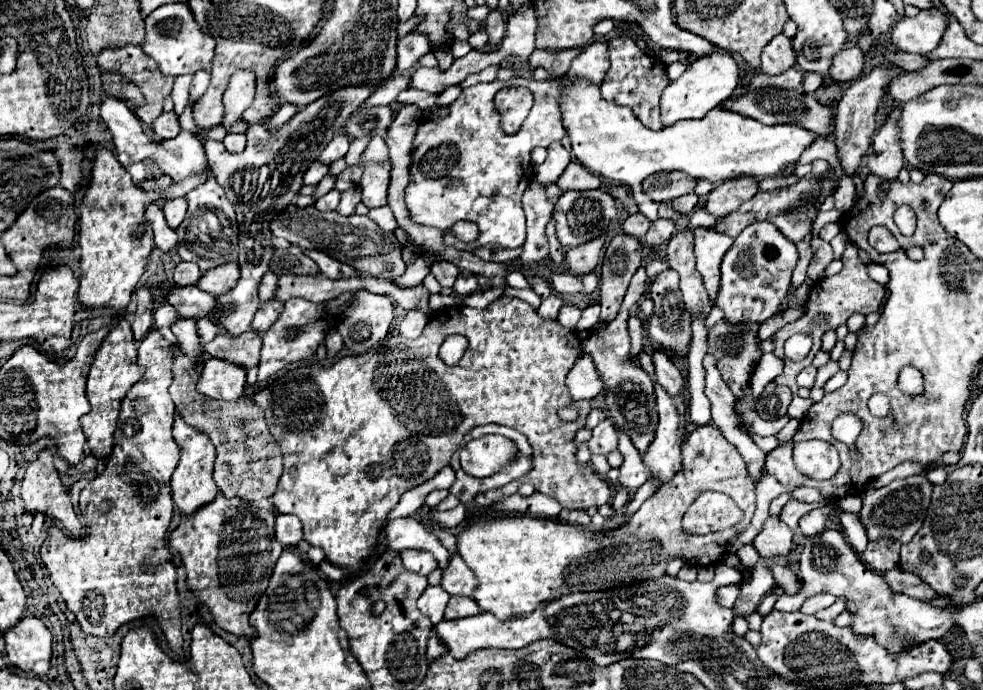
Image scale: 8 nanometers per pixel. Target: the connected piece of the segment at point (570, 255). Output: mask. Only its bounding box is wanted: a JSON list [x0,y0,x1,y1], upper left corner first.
[563,234,605,276]

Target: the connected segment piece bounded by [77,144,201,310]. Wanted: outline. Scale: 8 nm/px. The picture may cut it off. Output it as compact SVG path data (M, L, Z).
M93 144L95 158L91 164L91 180L87 184L81 206L93 206L97 210L79 210L79 248L81 248L81 276L79 276L79 300L85 306L111 306L123 310L129 304L139 276L147 264L147 256L153 248L153 232L143 216L145 206L157 198L185 196L195 188L201 178L189 178L183 184L173 184L167 192L143 192L131 182L131 174L117 162L115 154Z

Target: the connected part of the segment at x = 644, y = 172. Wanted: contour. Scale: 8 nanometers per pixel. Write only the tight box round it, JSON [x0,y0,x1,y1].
[561,80,817,222]

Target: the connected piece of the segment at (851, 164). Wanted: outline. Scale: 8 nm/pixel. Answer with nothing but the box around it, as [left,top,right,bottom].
[835,64,901,174]

